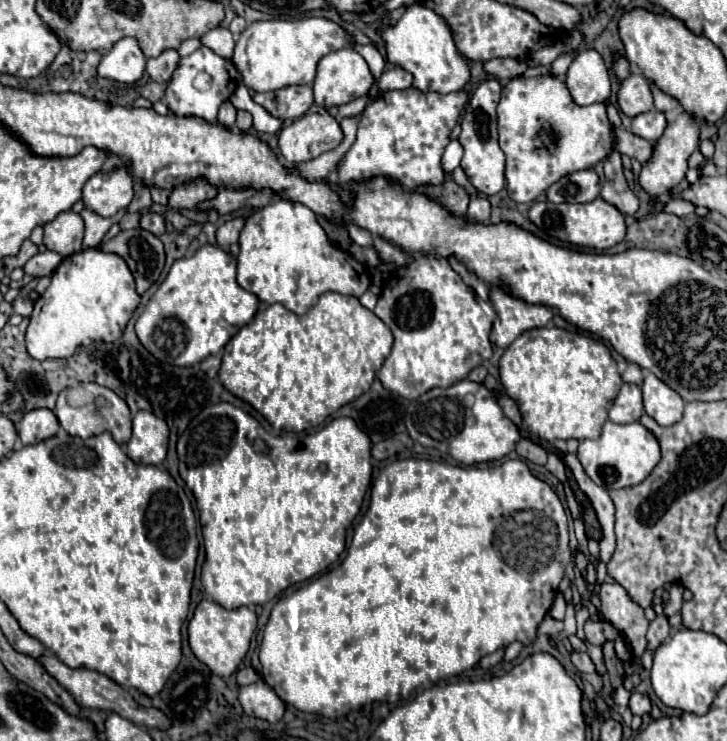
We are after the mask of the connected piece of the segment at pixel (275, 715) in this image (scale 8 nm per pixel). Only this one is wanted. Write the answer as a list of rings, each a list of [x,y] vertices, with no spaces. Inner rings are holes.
[[[263,680],[249,686],[239,686],[239,702],[243,706],[243,712],[247,712],[249,716],[263,718],[271,724],[279,722],[285,712],[285,704]]]

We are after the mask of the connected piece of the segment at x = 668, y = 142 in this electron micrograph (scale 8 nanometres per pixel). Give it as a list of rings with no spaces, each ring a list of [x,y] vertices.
[[[681,112],[677,116],[677,120],[667,126],[663,138],[657,140],[651,162],[643,164],[643,170],[641,170],[641,176],[639,176],[639,184],[643,186],[643,190],[651,196],[659,196],[659,198],[667,196],[685,178],[687,158],[697,146],[699,146],[699,126],[687,112]]]

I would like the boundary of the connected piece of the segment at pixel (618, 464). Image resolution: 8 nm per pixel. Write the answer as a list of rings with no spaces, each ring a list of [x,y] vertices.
[[[607,420],[603,424],[603,434],[597,440],[581,440],[579,452],[577,452],[587,476],[599,484],[605,490],[613,488],[627,488],[641,484],[651,470],[661,460],[661,448],[659,440],[655,440],[655,434],[643,428],[639,422],[631,424],[615,424]]]

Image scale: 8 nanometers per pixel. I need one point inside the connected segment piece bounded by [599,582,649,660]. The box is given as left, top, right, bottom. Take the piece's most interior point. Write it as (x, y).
(618, 608)

